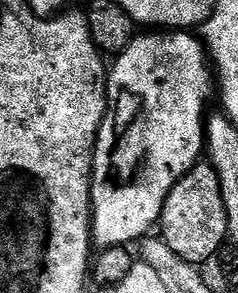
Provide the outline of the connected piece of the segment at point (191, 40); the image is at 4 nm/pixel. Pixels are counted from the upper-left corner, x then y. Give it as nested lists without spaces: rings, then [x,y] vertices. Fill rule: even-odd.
[[[160,29],[155,33],[137,34],[126,45],[126,49],[115,56],[108,72],[108,112],[104,114],[104,120],[100,126],[100,132],[96,138],[96,152],[92,158],[92,242],[97,248],[122,247],[132,245],[132,242],[143,240],[149,234],[148,231],[157,226],[160,221],[160,214],[166,205],[166,197],[170,189],[183,177],[191,167],[195,167],[201,162],[206,151],[204,142],[204,128],[206,126],[206,116],[209,114],[208,98],[214,95],[214,71],[210,66],[208,52],[201,40],[196,39],[195,34],[184,29]]]

